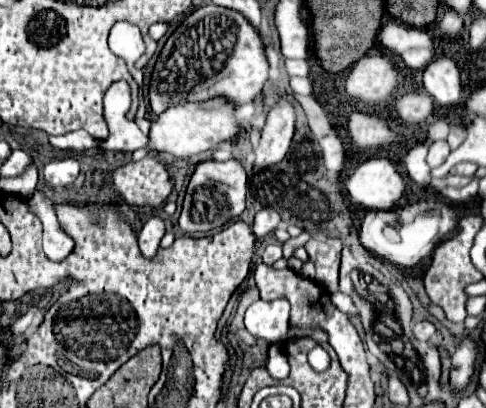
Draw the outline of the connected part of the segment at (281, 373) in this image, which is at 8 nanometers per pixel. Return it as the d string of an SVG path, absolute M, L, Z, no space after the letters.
M272 344L268 348L268 362L266 362L266 370L270 372L272 378L276 380L284 380L290 372L290 366L288 366L288 360L286 360L286 354L284 354L284 348L280 344Z

